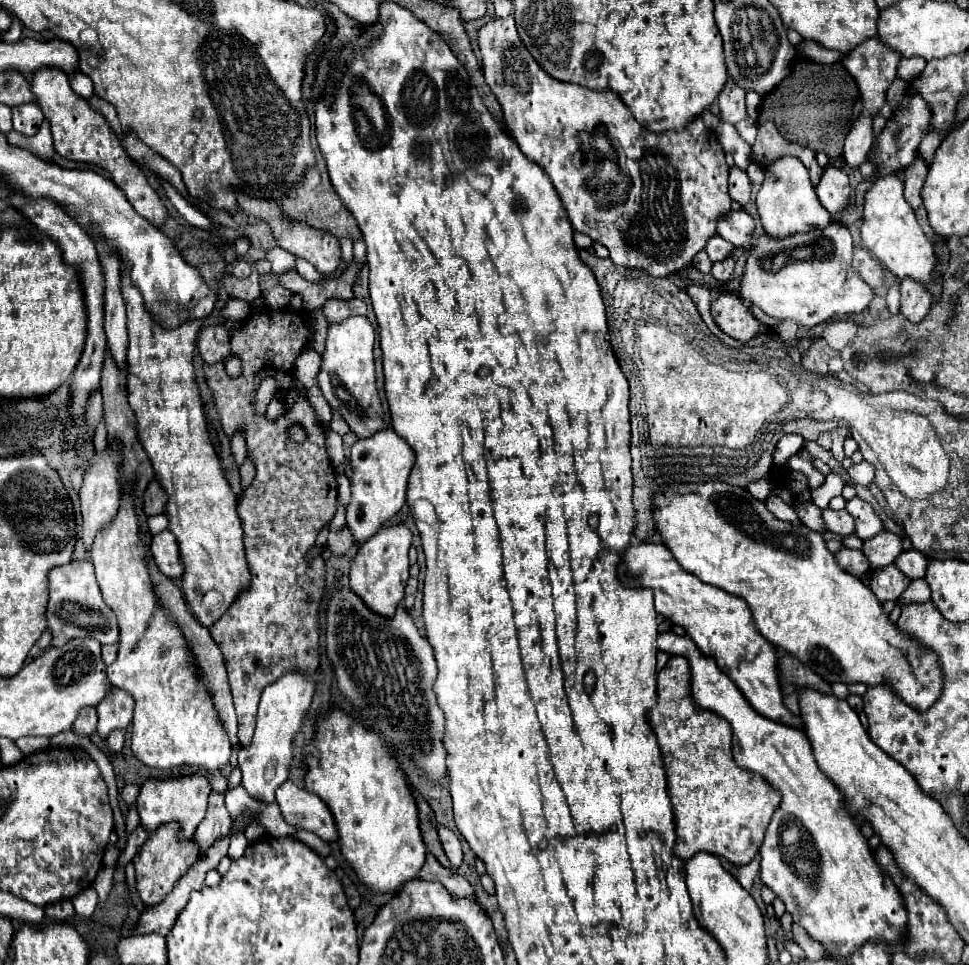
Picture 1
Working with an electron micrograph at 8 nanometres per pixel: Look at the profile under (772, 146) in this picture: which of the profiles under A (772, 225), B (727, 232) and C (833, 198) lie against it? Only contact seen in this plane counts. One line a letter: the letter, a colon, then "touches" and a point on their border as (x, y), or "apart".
A: touches (799, 161)
B: apart
C: touches (820, 177)

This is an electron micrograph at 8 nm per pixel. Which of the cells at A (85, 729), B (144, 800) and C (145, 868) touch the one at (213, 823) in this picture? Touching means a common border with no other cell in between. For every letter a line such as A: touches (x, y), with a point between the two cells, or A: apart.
A: apart
B: touches (203, 816)
C: touches (197, 847)

